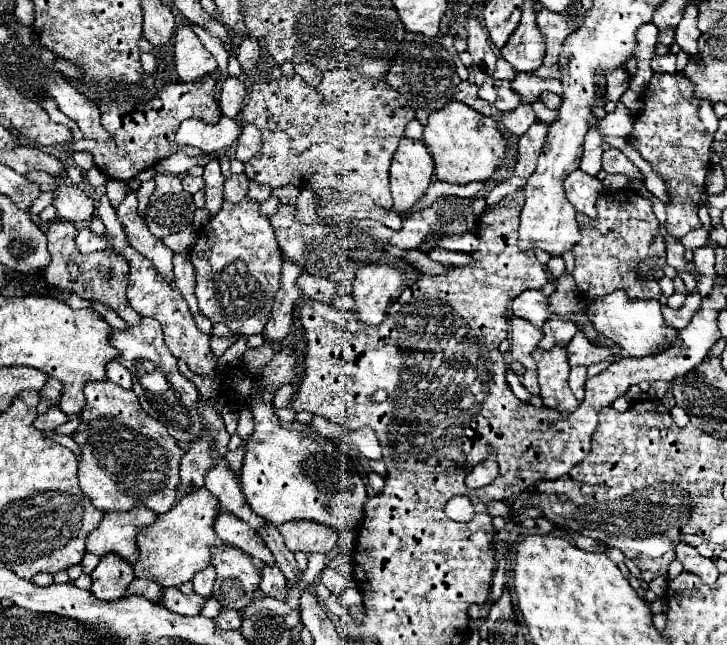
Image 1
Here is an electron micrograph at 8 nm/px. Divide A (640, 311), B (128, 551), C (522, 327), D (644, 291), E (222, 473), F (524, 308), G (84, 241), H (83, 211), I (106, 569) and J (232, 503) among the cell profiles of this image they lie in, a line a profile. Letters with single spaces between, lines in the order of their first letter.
A
B
C
D
E J
F
G
H
I

